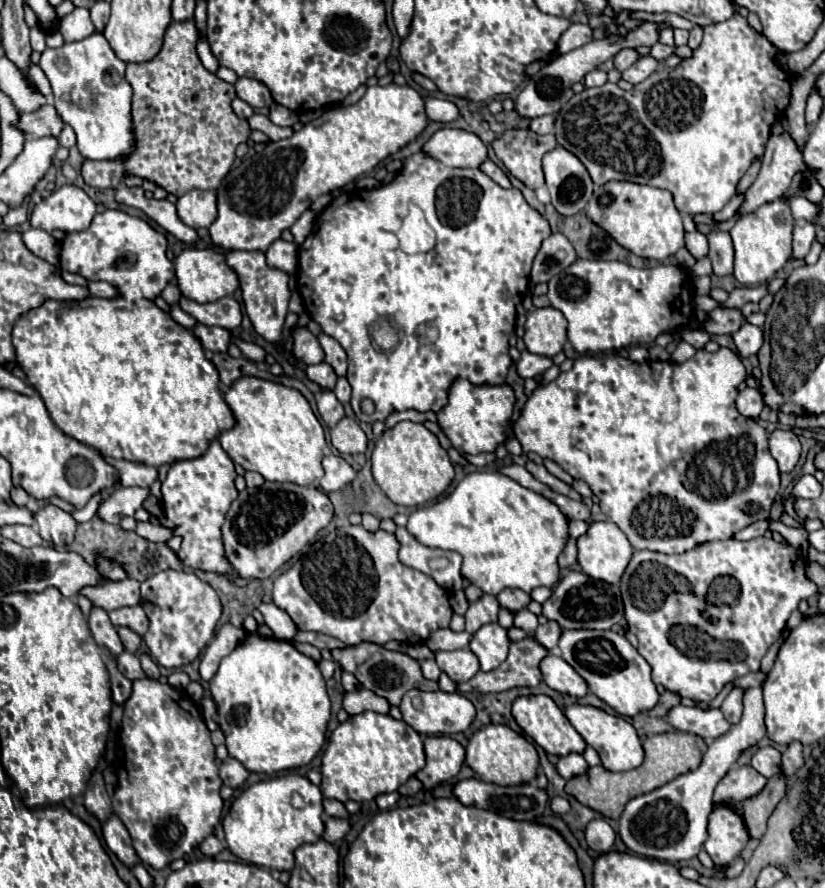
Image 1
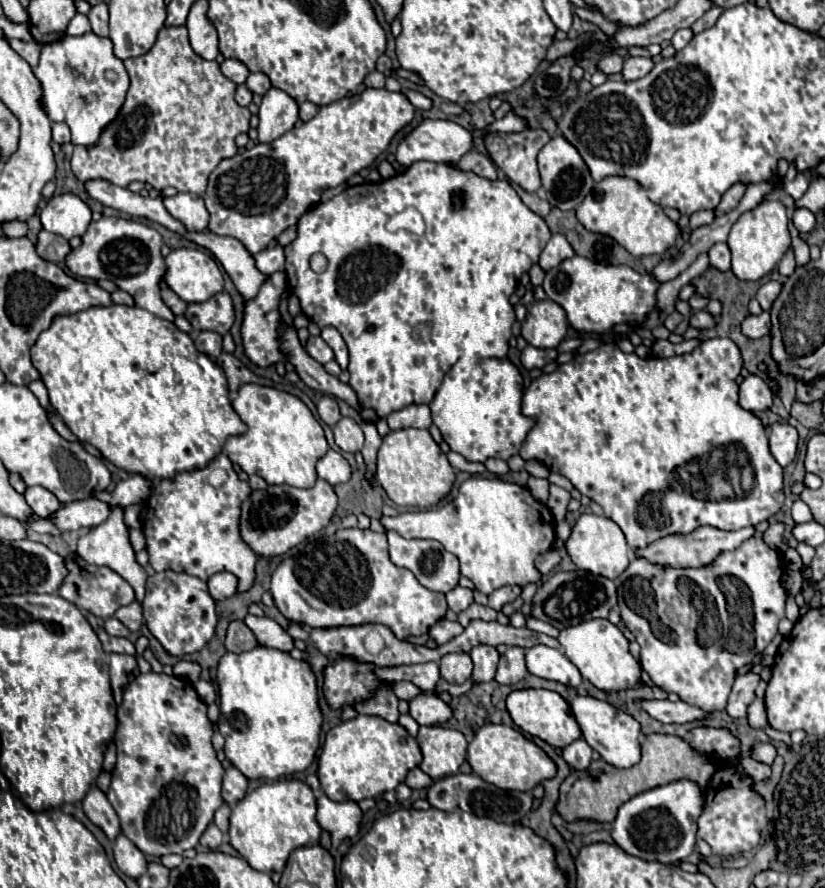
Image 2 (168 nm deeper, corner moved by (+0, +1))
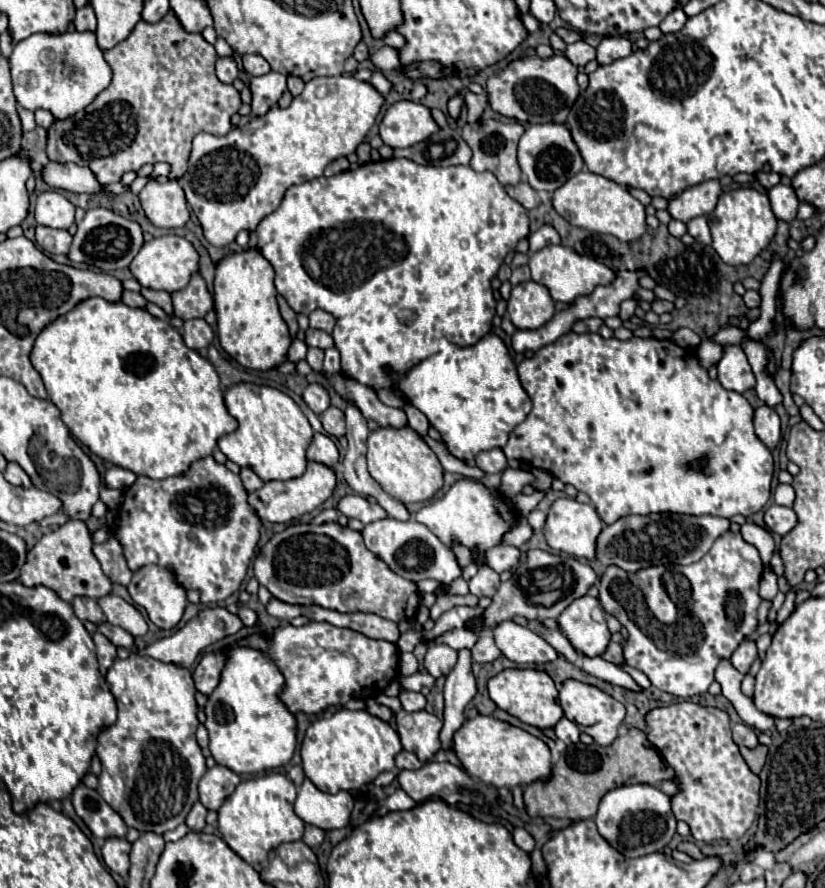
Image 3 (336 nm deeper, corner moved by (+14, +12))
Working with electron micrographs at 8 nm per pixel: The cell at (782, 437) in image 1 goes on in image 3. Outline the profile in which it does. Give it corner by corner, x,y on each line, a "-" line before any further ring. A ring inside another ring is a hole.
759,406
755,410
755,420
753,422
755,422
755,434
759,436
759,440
769,450
773,450
781,440
781,422
779,422
777,412
769,406

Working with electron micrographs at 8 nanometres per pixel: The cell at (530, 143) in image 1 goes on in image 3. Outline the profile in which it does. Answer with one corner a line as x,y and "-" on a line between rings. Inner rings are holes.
479,120
475,124
465,124
463,126
463,140
473,150
471,168
477,172
483,172
483,170
493,172
503,186
519,184
523,174
521,174
521,168
517,162
517,142
523,132
525,132
525,126
519,122
505,124
499,120

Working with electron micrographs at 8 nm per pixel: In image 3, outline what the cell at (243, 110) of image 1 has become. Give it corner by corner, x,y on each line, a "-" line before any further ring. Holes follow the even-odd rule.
219,58
217,60
217,78
225,84
233,84
233,80
239,76
237,62
233,58

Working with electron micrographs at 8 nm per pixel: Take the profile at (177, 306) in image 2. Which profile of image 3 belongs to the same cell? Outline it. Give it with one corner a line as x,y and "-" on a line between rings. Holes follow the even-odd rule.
141,288
141,296
147,298
149,302
161,306
167,314
173,312
173,306
171,306
171,294
169,294
169,292
163,292
163,290
151,290
151,288

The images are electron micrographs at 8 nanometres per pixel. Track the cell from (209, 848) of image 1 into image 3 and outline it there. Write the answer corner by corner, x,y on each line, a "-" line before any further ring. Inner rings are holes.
197,802
197,804
191,808
191,812
189,812
187,820
185,820
185,824
189,826
189,830
201,832
201,830
205,828
205,814
207,814
207,808
205,808
201,802

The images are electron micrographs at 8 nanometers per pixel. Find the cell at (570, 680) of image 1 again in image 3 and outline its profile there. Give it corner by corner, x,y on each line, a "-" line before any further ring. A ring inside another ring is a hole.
511,620
497,624
493,630
493,636
503,656
507,656
513,662
543,664
559,658
557,650
551,648
541,636

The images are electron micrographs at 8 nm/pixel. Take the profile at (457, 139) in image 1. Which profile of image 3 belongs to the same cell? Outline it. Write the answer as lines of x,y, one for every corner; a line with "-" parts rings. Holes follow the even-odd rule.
409,100
389,106
379,124
379,134
391,148
409,148
421,140
427,140
437,130
439,126
433,120
431,110

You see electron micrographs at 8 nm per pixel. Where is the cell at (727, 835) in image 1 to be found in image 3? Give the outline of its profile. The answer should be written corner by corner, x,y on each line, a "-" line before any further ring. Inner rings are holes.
679,702
665,708
655,708
647,714
649,724
649,740
651,744
661,752
661,756
671,764
677,772
677,780
681,790
677,796
671,798
673,814
677,820
683,820
689,824
691,834
699,842
715,842
715,840
739,840
749,826
753,824
757,816
757,804
759,804
759,776
755,776
745,760
739,754
737,744
733,744
729,732
729,716
727,712
719,708
707,708
693,702

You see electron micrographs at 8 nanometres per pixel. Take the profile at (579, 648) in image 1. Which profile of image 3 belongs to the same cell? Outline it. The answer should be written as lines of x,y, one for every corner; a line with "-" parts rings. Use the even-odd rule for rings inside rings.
583,596
581,600
573,600
573,604
569,604
569,608
565,608
565,612
561,612
561,616
557,618
559,630
571,642
571,646
579,654
589,658
603,656
611,642
605,612
601,620
593,616
599,608
601,606
597,598

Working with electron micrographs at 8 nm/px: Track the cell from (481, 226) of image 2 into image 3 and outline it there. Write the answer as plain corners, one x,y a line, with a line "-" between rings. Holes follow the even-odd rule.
391,158
367,162
357,170
347,170
331,178
321,176
317,180
309,180
305,184
289,188
277,212
261,220
261,224
257,226
257,234
259,234
257,250
261,250
261,254
271,262
275,270
277,292
287,300
287,304
297,314
307,316
317,308
333,314
337,318
337,324
331,336
335,340
335,348
341,352
341,372
357,380
359,384
365,384
373,390
381,390
393,386
415,364
427,360
431,354
437,354
443,340
457,346
473,346
491,332
491,320
495,316
491,278
495,278
507,252
515,250
517,242
529,236
529,216
527,210
505,192
505,188
499,184
493,172
475,172
471,166
447,166
447,168
421,166
409,158

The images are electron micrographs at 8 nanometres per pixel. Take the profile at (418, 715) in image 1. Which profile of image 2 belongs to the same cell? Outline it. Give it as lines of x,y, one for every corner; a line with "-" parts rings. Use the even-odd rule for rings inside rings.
421,693
415,699
409,701
411,709
409,715
419,723
419,725
437,725
437,723
445,723
449,721
451,707
441,701
437,695
433,693

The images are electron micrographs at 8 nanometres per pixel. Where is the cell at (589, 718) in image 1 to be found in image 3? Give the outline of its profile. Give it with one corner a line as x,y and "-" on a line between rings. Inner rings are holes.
567,680
563,684
563,688
559,690
559,702
563,706
565,716
575,722
581,732
589,734
599,746
611,746
617,738
617,728
625,718
625,706
621,702
617,702
615,698
611,698
609,694
597,690
595,686
577,682
577,680

